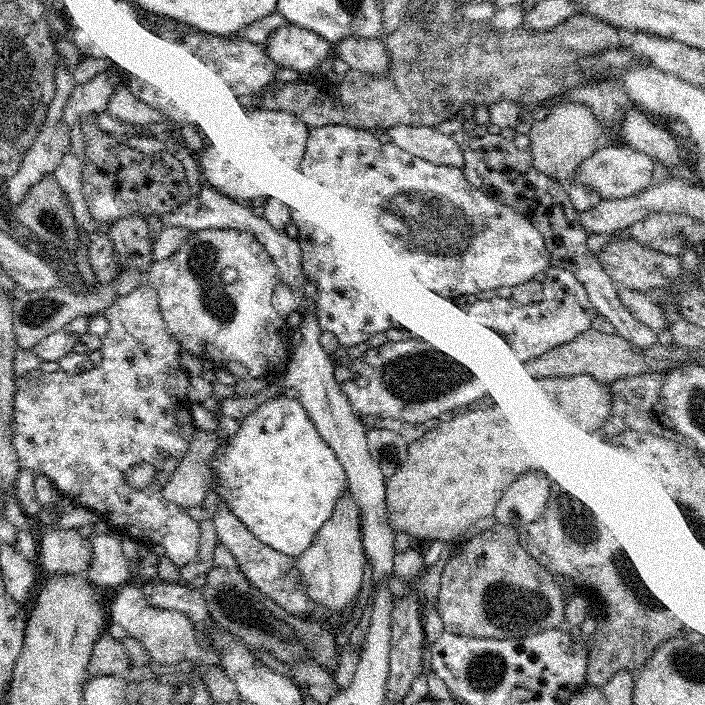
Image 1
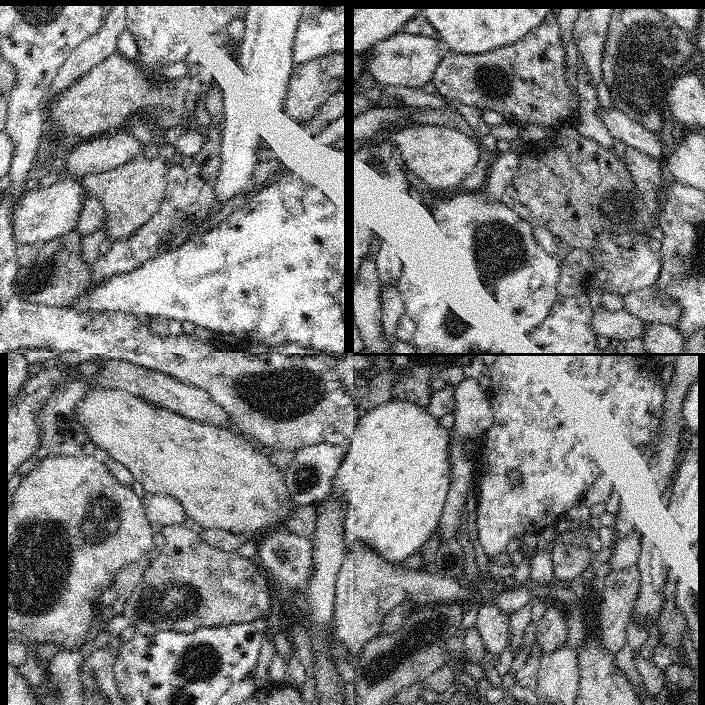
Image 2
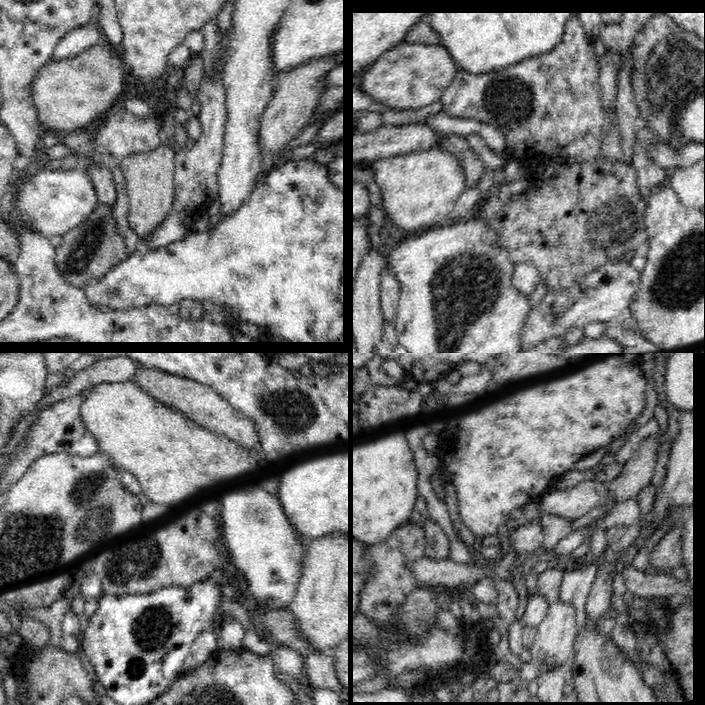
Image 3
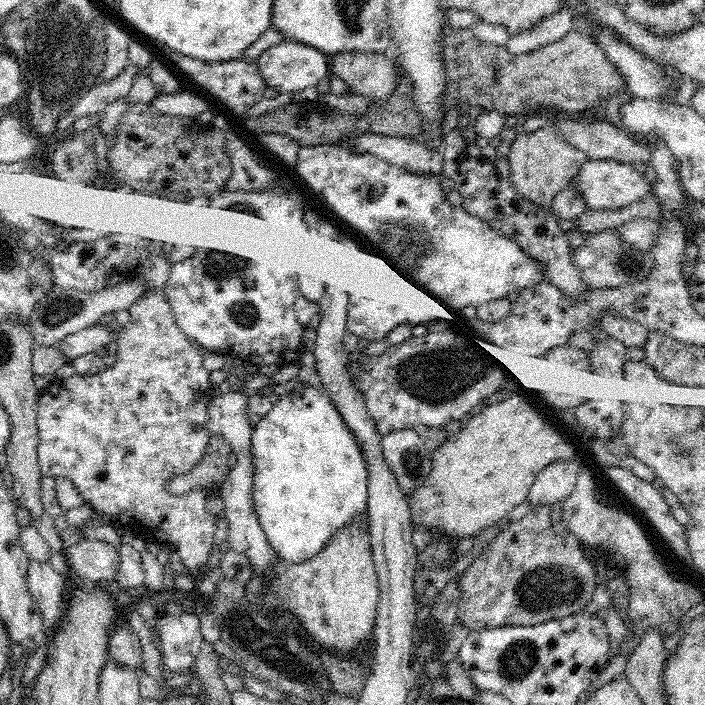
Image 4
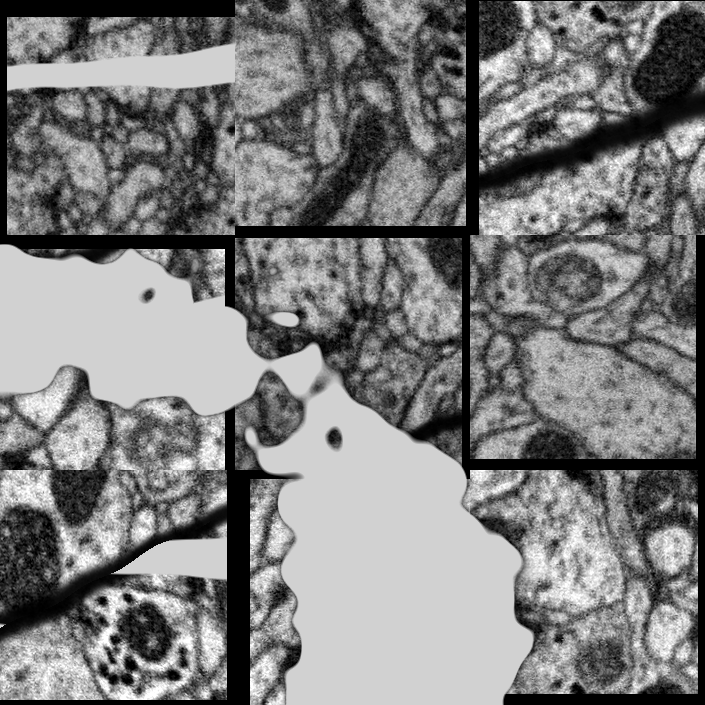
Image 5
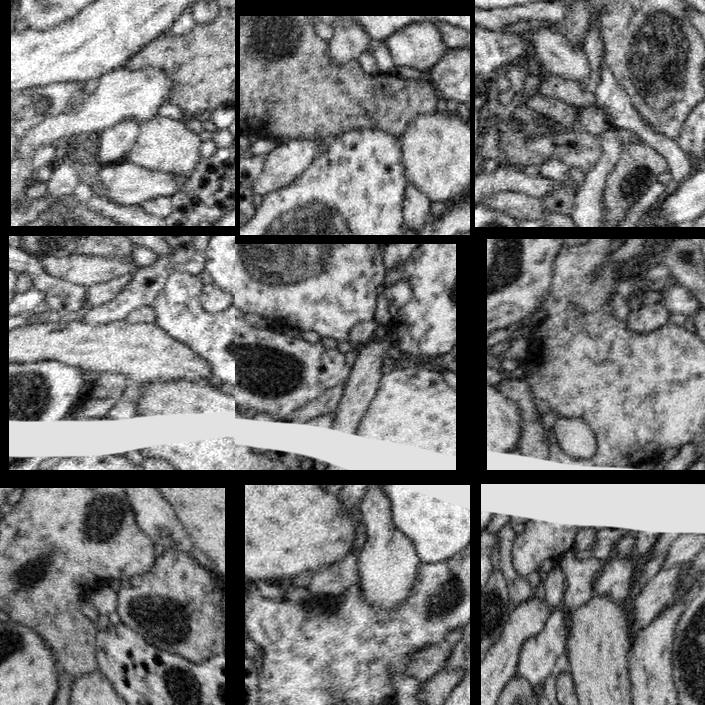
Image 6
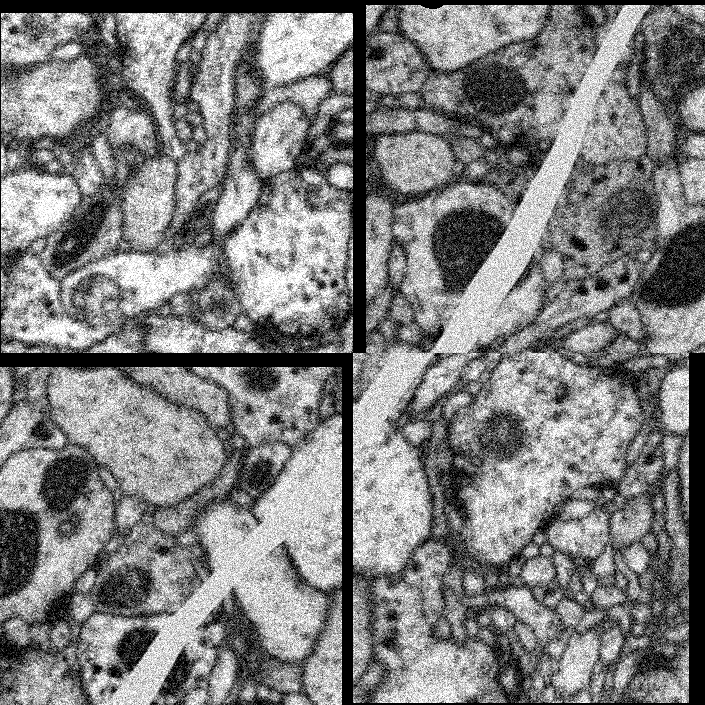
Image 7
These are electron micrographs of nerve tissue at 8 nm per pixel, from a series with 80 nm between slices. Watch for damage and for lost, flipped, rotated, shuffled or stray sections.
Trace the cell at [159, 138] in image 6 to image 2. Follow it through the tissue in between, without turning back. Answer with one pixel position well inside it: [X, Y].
[135, 193]

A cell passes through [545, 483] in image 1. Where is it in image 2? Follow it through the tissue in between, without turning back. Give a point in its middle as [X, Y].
[162, 509]

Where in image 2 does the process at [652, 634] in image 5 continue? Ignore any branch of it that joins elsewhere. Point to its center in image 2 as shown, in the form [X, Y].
[699, 165]

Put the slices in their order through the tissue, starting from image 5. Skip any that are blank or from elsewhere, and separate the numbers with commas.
5, 7, 3, 2, 4, 1, 6

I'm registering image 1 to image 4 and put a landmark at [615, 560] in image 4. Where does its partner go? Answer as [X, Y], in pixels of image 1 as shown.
[589, 590]

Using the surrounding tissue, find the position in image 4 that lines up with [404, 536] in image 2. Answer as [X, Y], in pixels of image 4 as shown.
[298, 543]

